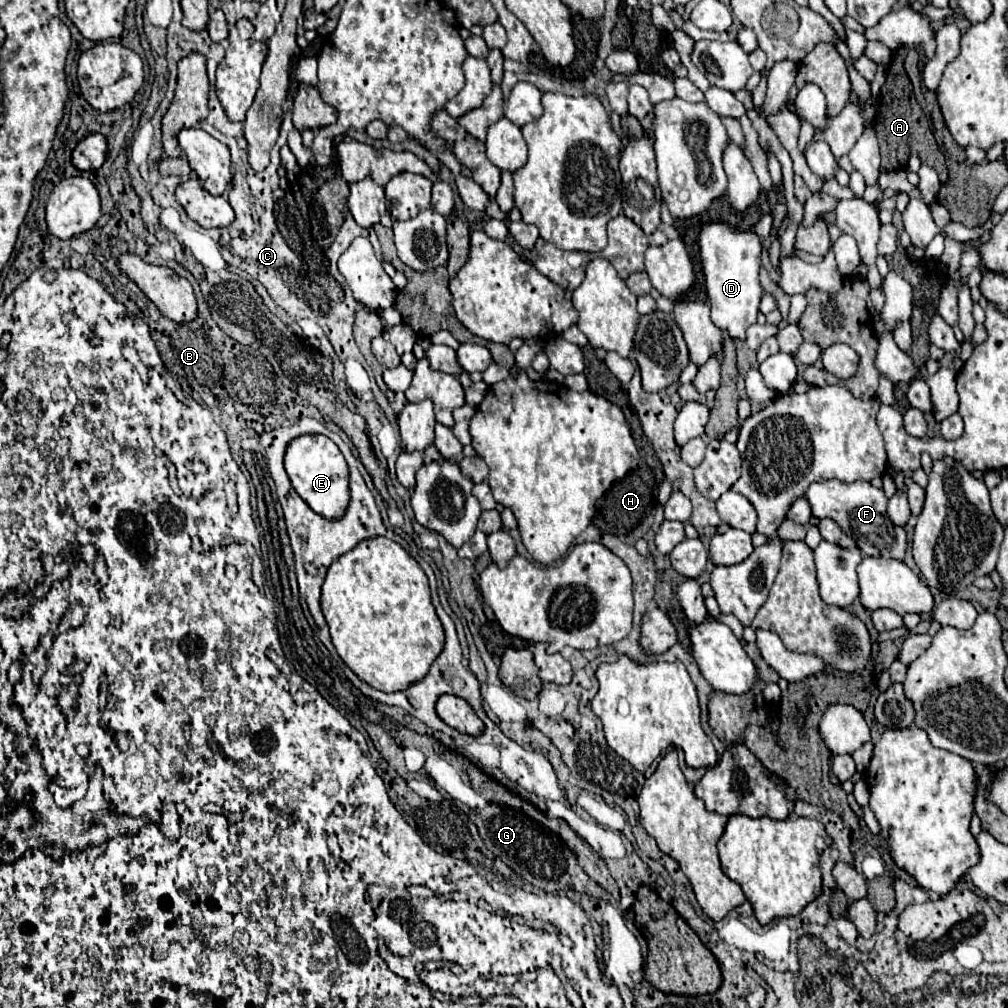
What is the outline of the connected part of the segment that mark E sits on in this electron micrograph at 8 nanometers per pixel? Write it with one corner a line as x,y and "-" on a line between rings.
319,434
295,438
285,454
285,470
305,504
325,520
339,520
349,508
349,468
333,440

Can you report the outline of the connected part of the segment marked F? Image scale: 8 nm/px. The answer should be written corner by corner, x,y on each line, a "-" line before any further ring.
839,480
815,482
807,490
807,500
811,504
815,518
833,518
841,530
851,536
857,546
867,556
887,556
903,560
907,552
907,532
901,526
893,526
887,516
887,496
881,488
875,488
871,482
853,482
843,484

